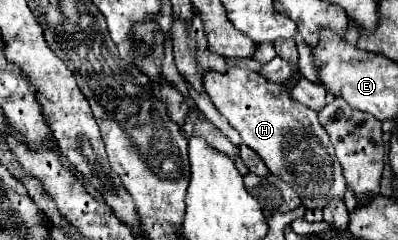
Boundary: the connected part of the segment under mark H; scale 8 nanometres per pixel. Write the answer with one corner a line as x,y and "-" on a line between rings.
229,65
225,73
205,73
203,89
209,93
215,109
239,131
243,143
265,161
273,175
289,183
301,195
301,203
307,209
323,209
329,199
343,197
345,177
325,127
313,109
291,101
283,83
275,85
265,81
261,73

